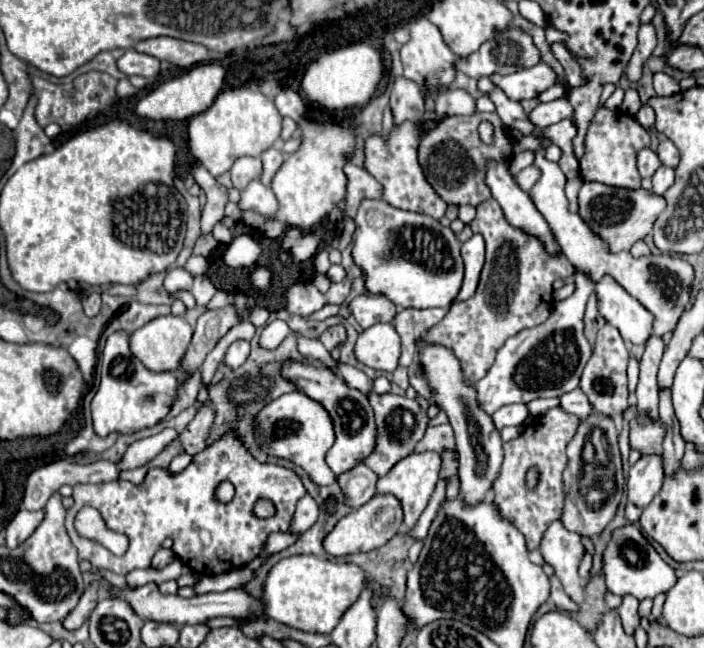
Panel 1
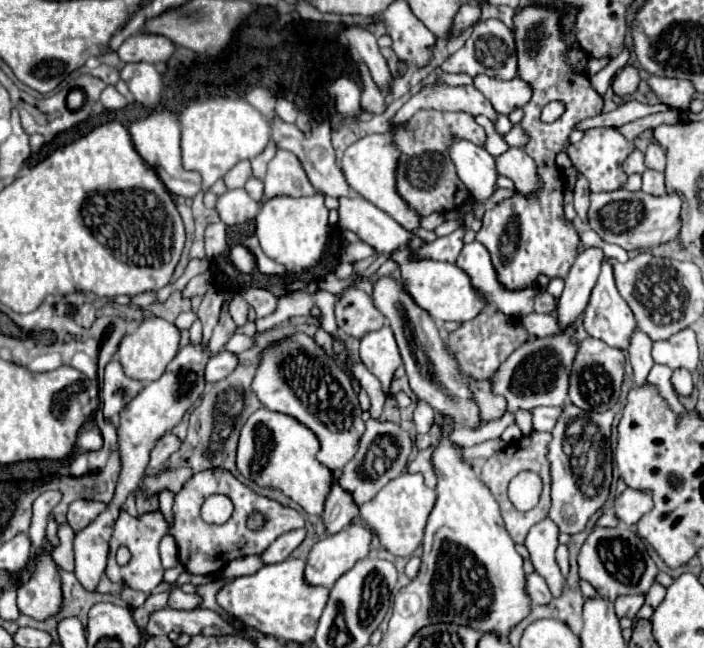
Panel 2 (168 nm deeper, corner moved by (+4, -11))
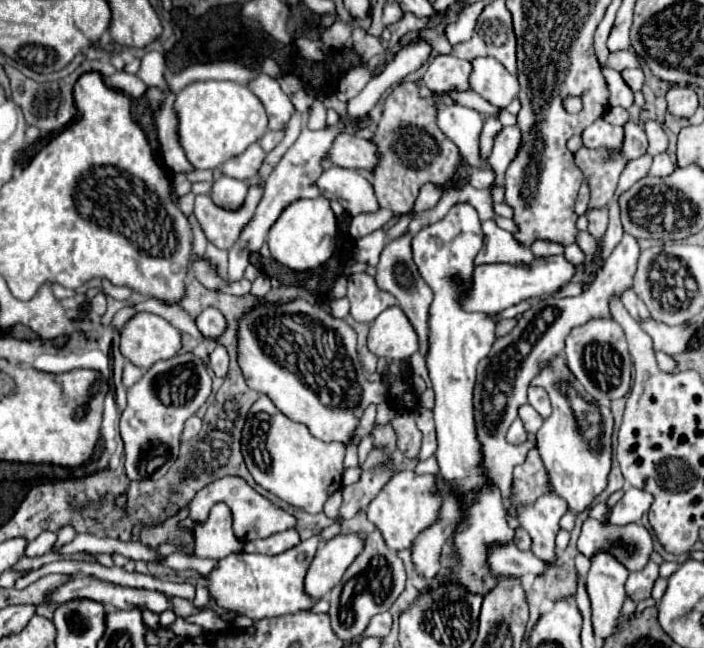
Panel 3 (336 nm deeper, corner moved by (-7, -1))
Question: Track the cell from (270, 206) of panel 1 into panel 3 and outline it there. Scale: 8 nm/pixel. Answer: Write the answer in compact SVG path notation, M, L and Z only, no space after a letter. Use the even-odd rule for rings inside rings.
M223 175L219 181L213 183L211 199L217 205L221 205L223 209L235 211L235 209L241 209L247 193L249 193L249 183L235 181L235 177L225 177Z

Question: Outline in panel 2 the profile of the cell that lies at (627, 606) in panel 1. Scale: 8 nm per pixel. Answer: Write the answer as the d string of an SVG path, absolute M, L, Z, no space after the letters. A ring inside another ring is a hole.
M620 595L614 601L616 607L616 615L618 617L634 617L638 613L638 609L644 605L646 595Z

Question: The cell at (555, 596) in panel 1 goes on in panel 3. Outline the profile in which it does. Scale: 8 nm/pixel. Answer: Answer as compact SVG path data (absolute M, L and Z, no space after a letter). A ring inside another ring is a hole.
M515 545L493 547L489 551L489 565L493 573L501 577L523 577L523 575L543 575L545 563L539 561L531 551L519 551Z

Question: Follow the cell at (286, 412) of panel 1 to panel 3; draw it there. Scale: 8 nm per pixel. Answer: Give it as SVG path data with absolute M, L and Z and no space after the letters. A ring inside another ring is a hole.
M261 395L253 403L253 407L247 415L247 421L245 421L245 427L243 427L243 437L241 437L241 451L243 451L245 465L247 465L249 473L253 475L253 479L261 487L265 487L273 495L281 497L283 501L287 501L287 503L291 503L291 505L307 511L307 513L323 511L323 505L329 499L329 495L333 495L335 491L341 489L345 445L319 441L317 437L313 437L309 433L309 429L303 423L295 423L287 415L283 415L267 395Z

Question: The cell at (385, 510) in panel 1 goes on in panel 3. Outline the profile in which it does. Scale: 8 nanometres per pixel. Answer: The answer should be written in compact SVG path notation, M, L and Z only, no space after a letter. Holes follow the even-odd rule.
M361 533L335 535L325 545L319 545L305 577L305 591L313 599L323 599L341 581L347 565L351 565L361 551Z

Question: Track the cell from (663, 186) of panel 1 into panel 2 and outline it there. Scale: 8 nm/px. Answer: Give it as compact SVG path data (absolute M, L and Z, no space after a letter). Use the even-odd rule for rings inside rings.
M646 169L642 173L642 191L644 193L650 193L650 195L664 195L666 189L664 189L664 173L660 171L654 171L654 169Z

